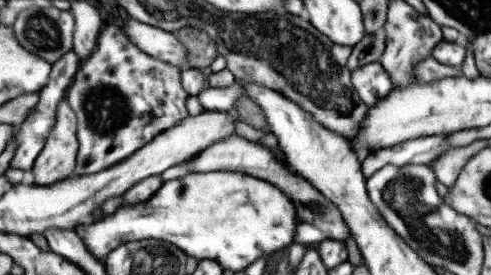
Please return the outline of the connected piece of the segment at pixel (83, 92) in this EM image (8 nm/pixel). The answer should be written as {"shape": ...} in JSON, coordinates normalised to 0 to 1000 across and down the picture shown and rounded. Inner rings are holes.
{"shape":[[[216,95],[206,113],[196,182],[183,211],[167,225],[136,335],[138,371],[159,425],[161,556],[153,633],[187,636],[263,578],[275,553],[318,505],[330,476],[358,458],[377,429],[379,356],[383,338],[369,305],[369,265],[358,236],[322,218],[322,207],[305,204],[289,175],[281,175],[255,124],[251,98]]]}

